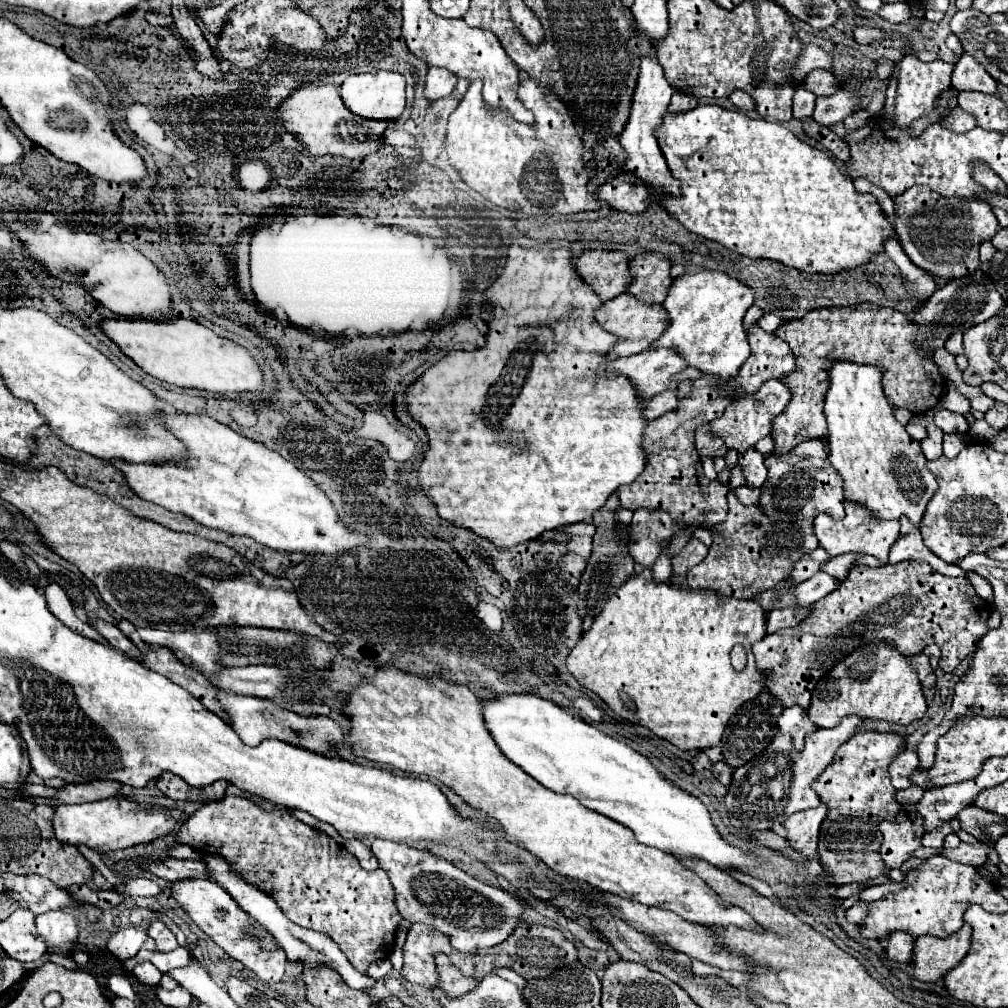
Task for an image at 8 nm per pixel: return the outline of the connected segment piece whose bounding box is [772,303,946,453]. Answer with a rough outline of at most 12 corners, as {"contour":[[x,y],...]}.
{"contour":[[814,309],[776,333],[796,355],[774,451],[826,439],[826,361],[876,365],[916,415],[946,383],[906,313]]}

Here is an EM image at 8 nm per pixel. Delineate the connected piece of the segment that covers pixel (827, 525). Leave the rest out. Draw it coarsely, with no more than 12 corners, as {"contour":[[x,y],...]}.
{"contour":[[844,501],[838,523],[826,513],[814,533],[832,557],[862,551],[886,563],[900,521],[878,519]]}

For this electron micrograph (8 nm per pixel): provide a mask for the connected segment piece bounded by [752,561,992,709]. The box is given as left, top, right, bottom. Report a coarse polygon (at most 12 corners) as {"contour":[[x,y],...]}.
{"contour":[[926,563],[850,569],[798,625],[752,645],[766,687],[810,695],[864,641],[950,673],[990,603]]}

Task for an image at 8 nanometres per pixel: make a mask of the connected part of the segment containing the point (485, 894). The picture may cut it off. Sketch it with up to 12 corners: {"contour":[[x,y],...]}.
{"contour":[[370,845],[398,913],[456,951],[502,943],[522,907],[442,857]]}

